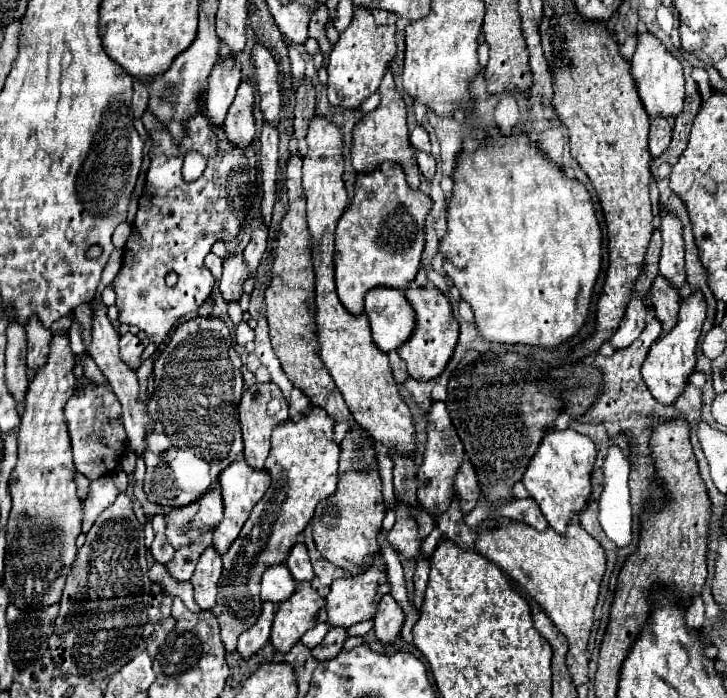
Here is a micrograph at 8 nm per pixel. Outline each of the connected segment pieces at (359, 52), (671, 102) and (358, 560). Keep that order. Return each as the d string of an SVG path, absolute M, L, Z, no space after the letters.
M355 7L353 11L353 19L349 23L349 27L339 33L339 41L335 43L331 55L329 55L329 103L331 105L339 105L345 109L355 109L363 99L367 99L371 93L375 93L379 89L379 83L383 79L385 69L389 67L389 61L395 57L395 25L377 25L371 17L371 13L365 7Z
M647 31L639 35L637 49L631 59L631 67L633 67L633 79L637 83L639 97L649 117L675 117L683 111L683 101L685 101L683 67L679 59L675 59L653 33Z
M351 429L341 441L337 491L331 497L317 503L315 515L311 519L317 551L323 559L347 571L359 571L359 567L367 567L375 551L379 551L377 531L381 529L383 517L385 507L375 441L363 429Z

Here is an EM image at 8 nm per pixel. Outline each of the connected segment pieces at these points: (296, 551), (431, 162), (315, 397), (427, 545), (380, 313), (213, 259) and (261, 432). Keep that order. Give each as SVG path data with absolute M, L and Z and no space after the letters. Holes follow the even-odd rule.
M295 543L293 549L287 555L285 565L289 567L291 575L297 581L311 581L313 579L313 569L311 569L311 561L307 555L307 547L303 543Z
M413 149L415 151L415 157L417 157L417 163L419 163L419 169L423 173L423 177L433 177L435 175L435 159L431 153L425 153L425 151L419 151L419 149Z
M289 155L287 171L285 171L285 187L289 197L289 209L281 221L281 229L277 233L277 249L271 263L271 281L265 289L265 317L269 321L269 335L273 341L275 355L281 361L283 371L291 379L291 383L301 389L311 403L319 403L337 423L347 419L351 413L343 405L343 397L335 387L331 375L323 367L319 357L319 343L315 335L315 273L311 263L311 243L305 221L305 195L301 189L301 157Z
M435 527L429 536L423 542L421 542L420 549L427 559L429 559L433 554L433 551L436 549L438 542L441 540L441 537L442 535L440 530Z
M373 287L367 291L365 313L371 323L373 341L385 353L397 349L415 325L405 293L395 287Z
M209 253L209 255L205 257L205 265L209 267L209 271L213 273L213 277L215 277L215 279L219 279L219 277L221 277L221 263L223 263L223 261L221 261L221 257L217 257L215 253Z
M255 383L249 389L245 389L239 405L239 421L241 421L241 433L243 433L243 443L245 443L245 459L251 463L255 469L263 469L263 463L269 455L269 439L271 439L271 429L275 423L287 419L287 401L281 395L279 387L275 383ZM275 397L283 403L279 405Z

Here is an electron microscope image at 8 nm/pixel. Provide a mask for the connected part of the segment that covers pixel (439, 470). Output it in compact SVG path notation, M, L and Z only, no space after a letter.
M433 401L429 409L429 425L427 425L427 445L423 453L423 463L417 471L417 499L429 511L445 511L453 497L453 477L459 469L459 463L465 459L465 449L461 447L461 439L449 419L447 407L443 401Z

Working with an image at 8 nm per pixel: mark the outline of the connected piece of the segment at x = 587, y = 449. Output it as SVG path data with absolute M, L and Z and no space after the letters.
M573 429L545 431L521 481L529 491L529 495L539 503L547 523L555 531L565 533L565 525L571 521L571 515L585 507L591 493L589 477L593 463L595 463L595 445L587 435L581 435Z

